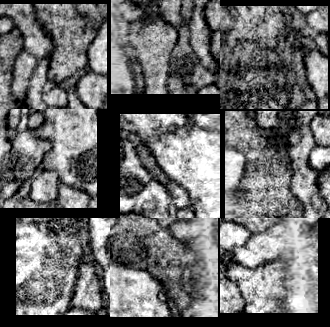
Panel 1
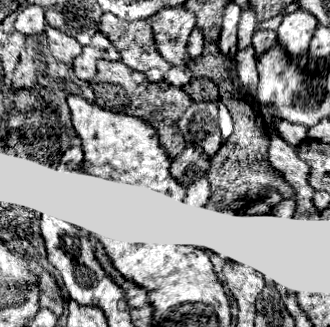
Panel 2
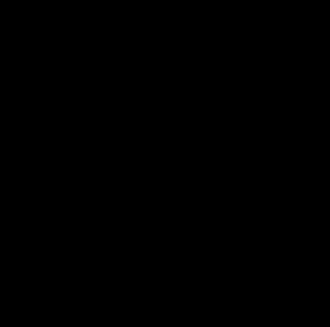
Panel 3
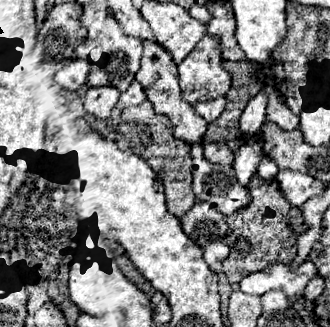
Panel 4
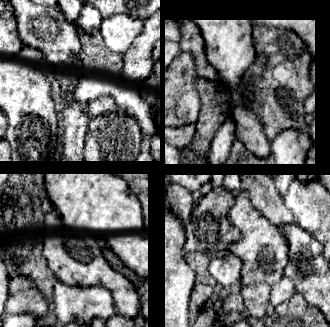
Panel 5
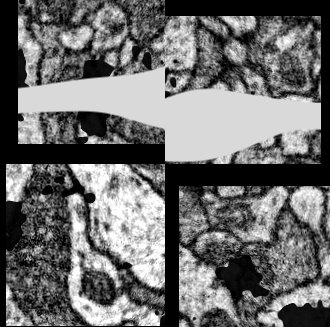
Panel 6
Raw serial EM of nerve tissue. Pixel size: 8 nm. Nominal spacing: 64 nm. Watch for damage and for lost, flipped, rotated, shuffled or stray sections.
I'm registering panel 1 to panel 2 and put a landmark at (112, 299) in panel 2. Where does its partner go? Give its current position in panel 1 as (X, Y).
(157, 202)

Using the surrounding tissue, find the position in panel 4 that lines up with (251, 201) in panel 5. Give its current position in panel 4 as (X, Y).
(104, 10)

